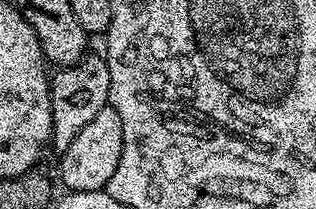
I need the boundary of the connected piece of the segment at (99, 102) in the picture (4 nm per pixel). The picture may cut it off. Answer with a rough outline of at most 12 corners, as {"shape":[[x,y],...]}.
{"shape":[[88,53],[49,79],[51,143],[62,153],[108,106],[106,58]]}

